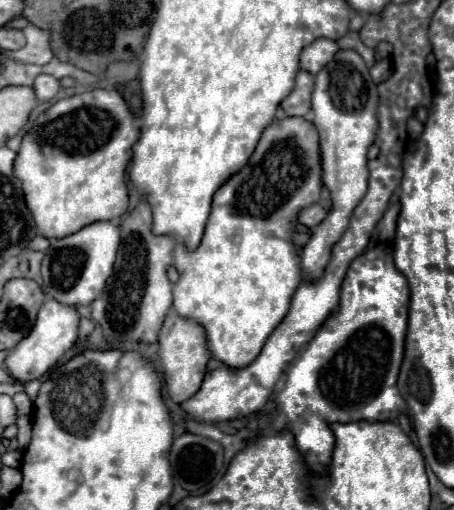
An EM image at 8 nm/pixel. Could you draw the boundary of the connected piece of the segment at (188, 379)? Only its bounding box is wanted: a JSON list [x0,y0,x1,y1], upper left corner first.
[158,312,210,404]

